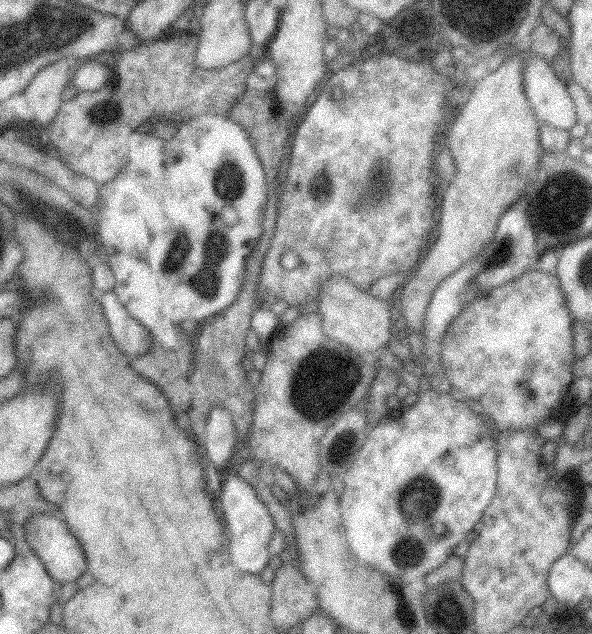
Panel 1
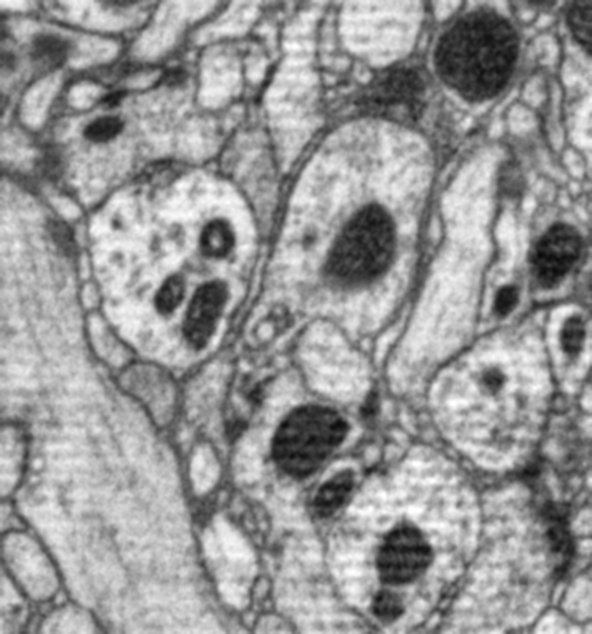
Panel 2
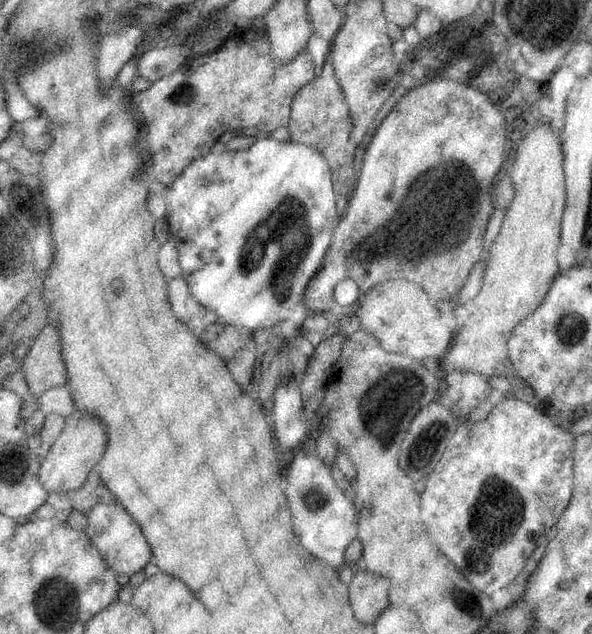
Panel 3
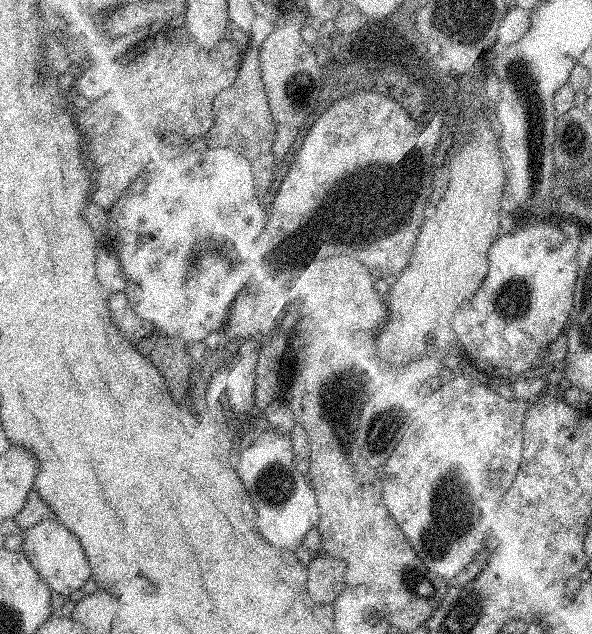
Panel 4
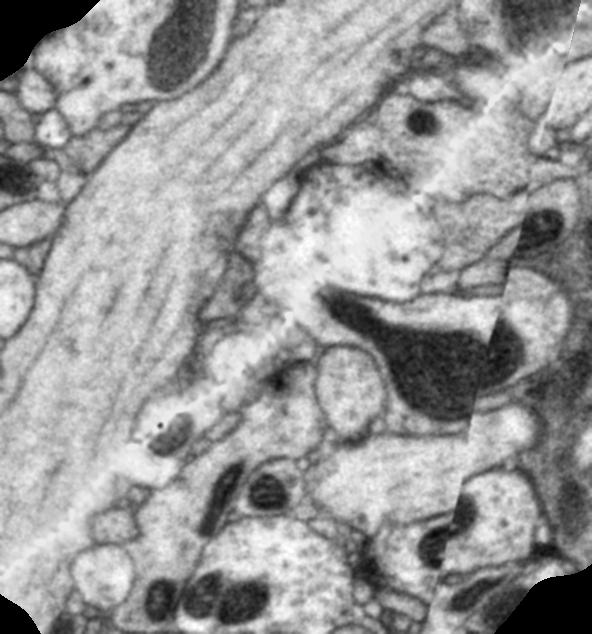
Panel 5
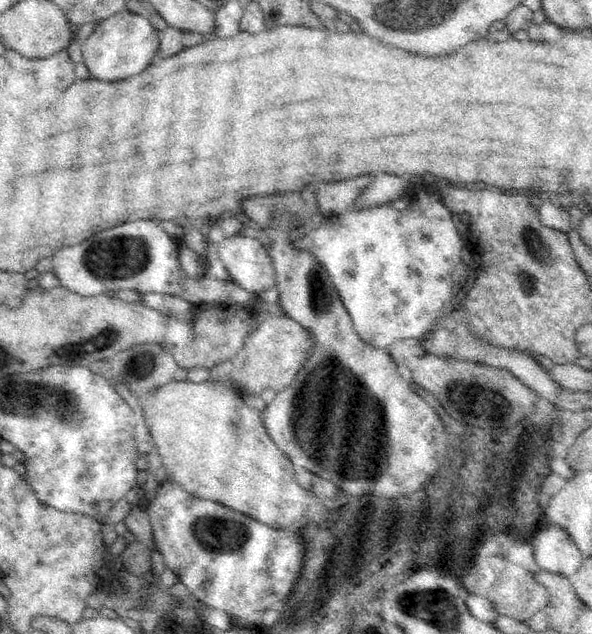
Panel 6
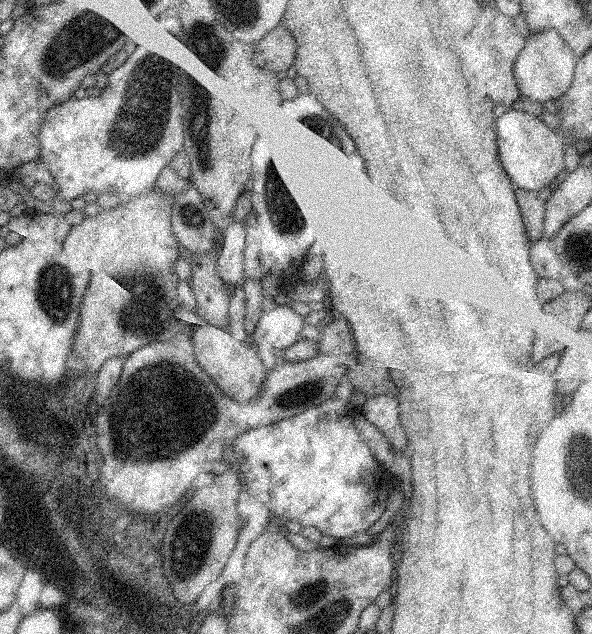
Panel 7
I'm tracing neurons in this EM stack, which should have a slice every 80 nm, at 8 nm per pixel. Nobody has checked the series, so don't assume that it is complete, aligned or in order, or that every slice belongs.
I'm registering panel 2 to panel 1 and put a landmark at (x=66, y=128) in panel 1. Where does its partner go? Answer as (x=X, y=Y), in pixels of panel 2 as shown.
(x=55, y=147)

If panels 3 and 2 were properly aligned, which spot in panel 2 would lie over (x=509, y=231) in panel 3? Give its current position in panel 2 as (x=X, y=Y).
(x=432, y=278)

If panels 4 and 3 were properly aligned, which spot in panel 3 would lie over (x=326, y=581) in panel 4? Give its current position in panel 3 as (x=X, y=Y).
(x=369, y=593)

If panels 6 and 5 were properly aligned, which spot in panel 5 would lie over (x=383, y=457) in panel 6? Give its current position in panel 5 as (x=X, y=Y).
(x=507, y=340)

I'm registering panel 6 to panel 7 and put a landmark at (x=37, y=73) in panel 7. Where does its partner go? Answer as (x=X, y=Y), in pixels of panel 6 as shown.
(x=0, y=511)

